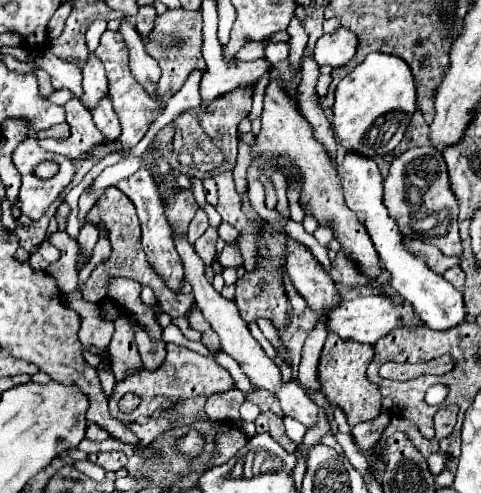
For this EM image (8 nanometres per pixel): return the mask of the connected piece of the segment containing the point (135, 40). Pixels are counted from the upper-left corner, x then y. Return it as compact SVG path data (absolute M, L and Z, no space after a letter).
M123 18L119 34L125 38L127 48L129 48L129 68L131 68L131 74L147 90L149 96L157 96L157 80L161 76L159 64L155 62L155 58L151 58L145 52L143 38L137 34L135 26L127 18Z

